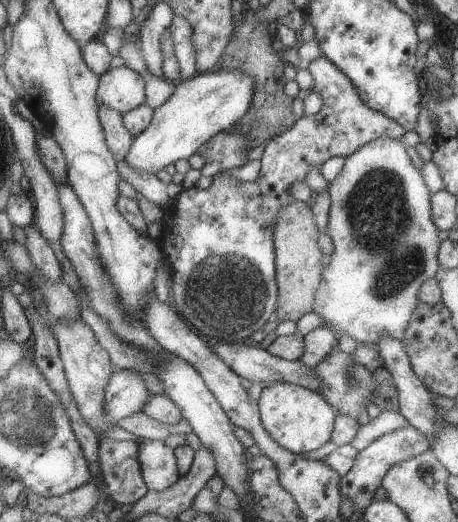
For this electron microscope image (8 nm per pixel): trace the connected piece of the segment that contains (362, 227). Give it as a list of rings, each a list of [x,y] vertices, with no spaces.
[[[380,137],[375,141],[366,143],[360,147],[353,155],[347,157],[346,165],[336,179],[329,184],[327,191],[331,198],[331,209],[329,212],[329,221],[326,232],[334,241],[334,253],[332,253],[332,261],[323,267],[321,274],[322,281],[315,294],[315,303],[313,312],[324,319],[324,326],[329,333],[346,335],[351,337],[357,344],[373,345],[374,350],[379,351],[379,342],[381,338],[389,336],[397,341],[404,341],[405,332],[409,325],[412,313],[419,305],[420,287],[431,278],[434,278],[441,269],[438,253],[441,245],[440,233],[436,228],[435,222],[431,215],[431,192],[428,190],[420,171],[414,166],[408,153],[406,153],[406,144],[398,139]]]

